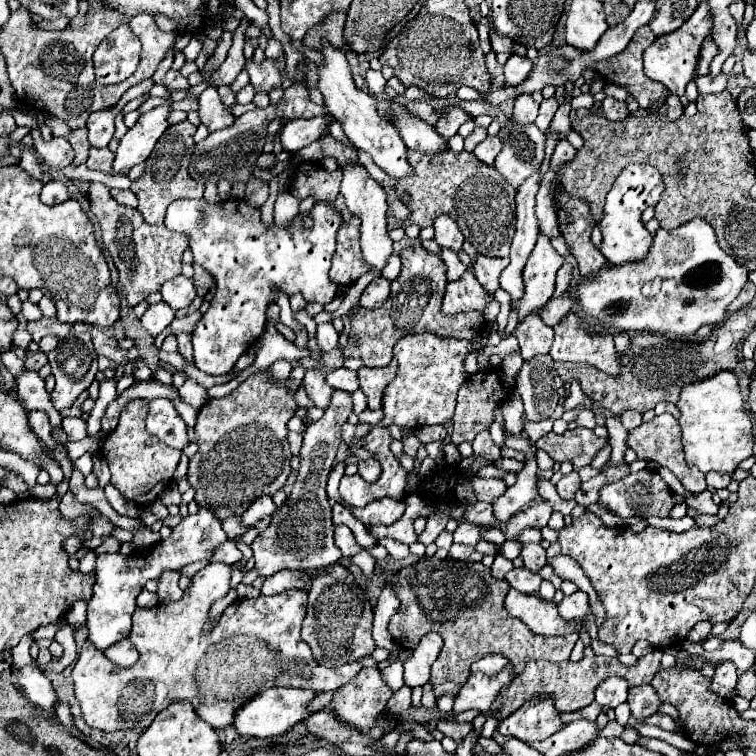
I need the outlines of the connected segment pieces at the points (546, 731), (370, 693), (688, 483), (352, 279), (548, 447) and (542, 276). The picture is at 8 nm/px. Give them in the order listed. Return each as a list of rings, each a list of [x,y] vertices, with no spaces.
[[[542,699],[526,703],[526,707],[520,707],[518,711],[514,711],[514,715],[506,717],[498,725],[498,733],[516,737],[524,743],[532,743],[550,737],[560,727],[560,713],[554,709],[550,699]]]
[[[362,667],[360,673],[350,683],[346,683],[344,687],[334,691],[332,701],[330,701],[330,711],[340,723],[346,723],[346,725],[358,729],[362,735],[366,735],[372,729],[372,725],[378,723],[380,715],[386,711],[386,703],[388,703],[390,695],[392,695],[392,689],[384,683],[380,669]]]
[[[670,413],[656,415],[650,423],[642,423],[638,429],[630,431],[626,443],[628,443],[630,449],[634,449],[638,453],[638,459],[656,461],[662,467],[668,467],[678,477],[678,481],[684,485],[686,491],[690,491],[690,493],[702,493],[706,489],[704,473],[698,471],[698,469],[690,469],[686,465],[686,461],[684,461],[684,451],[682,451],[682,445],[680,445],[680,427],[678,427],[678,421]]]
[[[352,219],[350,223],[342,223],[338,231],[336,253],[332,259],[330,279],[338,285],[352,285],[366,273],[366,263],[362,263],[360,253],[360,223]]]
[[[576,427],[574,431],[566,431],[562,435],[548,433],[538,439],[536,449],[544,449],[556,463],[570,461],[574,465],[574,471],[578,471],[584,465],[590,465],[594,455],[608,445],[606,437],[596,437],[592,429]]]
[[[538,235],[538,241],[526,261],[526,267],[524,267],[524,297],[512,301],[512,309],[518,313],[518,319],[524,321],[528,315],[532,315],[536,309],[542,309],[548,299],[554,295],[554,279],[556,279],[556,271],[562,267],[564,263],[564,257],[560,257],[552,245],[550,245],[550,239],[546,235]]]

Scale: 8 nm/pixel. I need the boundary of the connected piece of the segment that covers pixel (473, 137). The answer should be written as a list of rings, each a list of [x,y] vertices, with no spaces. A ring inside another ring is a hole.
[[[476,127],[476,129],[464,139],[464,149],[466,149],[466,151],[474,151],[474,147],[476,147],[478,143],[482,143],[484,139],[486,139],[486,129]]]

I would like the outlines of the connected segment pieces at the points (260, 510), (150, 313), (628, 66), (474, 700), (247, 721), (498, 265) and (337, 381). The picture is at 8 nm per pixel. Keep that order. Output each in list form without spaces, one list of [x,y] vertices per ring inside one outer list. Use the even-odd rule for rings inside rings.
[[[264,495],[262,499],[256,499],[256,501],[250,505],[250,509],[240,517],[240,521],[242,521],[244,527],[254,527],[260,519],[272,515],[274,509],[276,509],[276,505],[274,505],[272,497],[266,497],[266,495]]]
[[[160,301],[160,303],[156,303],[156,305],[150,305],[148,309],[146,309],[146,313],[142,315],[142,327],[152,335],[152,337],[156,337],[156,335],[160,335],[170,323],[172,323],[172,319],[174,319],[174,311],[168,307],[168,303],[164,303],[164,301]]]
[[[642,25],[622,53],[592,65],[598,77],[608,79],[604,83],[614,83],[618,87],[628,89],[636,97],[642,109],[646,109],[652,101],[658,101],[670,95],[664,85],[654,83],[642,71],[642,55],[654,43],[654,39],[656,37],[650,31],[650,27]]]
[[[510,665],[494,677],[488,677],[488,675],[482,675],[482,673],[472,673],[470,679],[466,681],[466,685],[460,689],[460,693],[454,699],[454,707],[452,707],[454,715],[468,711],[468,709],[486,711],[486,707],[490,707],[490,703],[496,699],[498,691],[506,683],[510,683],[510,677],[514,679]]]
[[[270,687],[270,689],[262,691],[262,693],[258,693],[256,697],[252,697],[250,701],[246,701],[234,713],[234,721],[232,721],[230,727],[242,737],[274,737],[274,735],[282,735],[282,733],[290,731],[296,723],[306,719],[306,715],[308,715],[306,705],[308,705],[308,701],[312,697],[314,697],[314,693],[304,691],[304,689]]]
[[[476,255],[476,263],[470,265],[470,269],[472,269],[474,277],[480,281],[480,285],[486,287],[486,291],[496,291],[500,287],[498,277],[508,263],[510,263],[508,257],[490,259],[490,257],[484,257],[484,255]]]
[[[340,367],[340,369],[334,369],[334,371],[330,371],[326,375],[326,383],[332,389],[354,393],[358,389],[358,375],[356,375],[356,371],[350,371],[346,367]]]

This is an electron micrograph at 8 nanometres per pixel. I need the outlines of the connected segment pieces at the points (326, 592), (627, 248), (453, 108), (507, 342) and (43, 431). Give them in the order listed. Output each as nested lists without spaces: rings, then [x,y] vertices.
[[[334,563],[334,567],[322,569],[322,575],[310,583],[308,591],[308,613],[302,625],[302,639],[310,645],[314,659],[324,667],[340,667],[352,661],[358,661],[366,655],[372,655],[376,643],[372,639],[372,605],[366,599],[366,591],[354,575]]]
[[[630,165],[622,171],[618,181],[614,181],[610,193],[606,195],[606,207],[604,215],[598,221],[598,227],[602,231],[602,245],[600,253],[614,265],[626,263],[626,261],[640,261],[646,257],[652,235],[646,231],[642,223],[642,211],[656,205],[660,201],[660,195],[664,191],[660,173],[650,165]]]
[[[448,105],[446,107],[446,111],[438,117],[438,123],[436,123],[436,131],[438,131],[438,135],[442,137],[442,139],[450,139],[452,135],[456,135],[456,131],[458,131],[458,127],[462,125],[462,123],[466,123],[466,121],[470,121],[470,119],[474,119],[468,111],[464,111],[462,107],[458,107],[458,105]]]
[[[510,335],[510,337],[502,339],[496,347],[486,347],[486,349],[482,351],[482,355],[486,355],[486,357],[490,357],[490,355],[500,355],[500,357],[504,357],[506,353],[516,351],[516,349],[518,349],[518,339],[514,339],[514,335]]]
[[[30,411],[28,413],[28,423],[30,423],[30,429],[46,443],[48,447],[58,450],[66,456],[66,458],[72,463],[72,471],[75,469],[73,462],[68,457],[67,449],[64,446],[58,445],[52,439],[52,427],[50,427],[50,421],[48,421],[48,415],[44,411]]]

